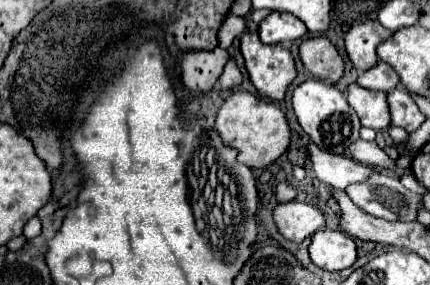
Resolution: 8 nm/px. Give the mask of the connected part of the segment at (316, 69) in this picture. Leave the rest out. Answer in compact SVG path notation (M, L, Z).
M308 37L300 45L300 59L304 67L318 79L330 77L338 81L344 71L344 61L336 47L326 37Z

